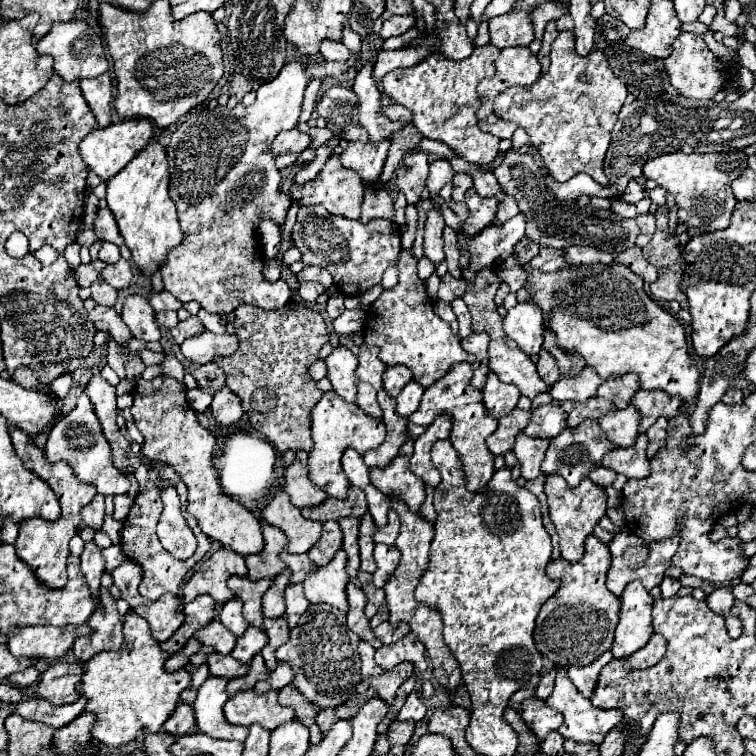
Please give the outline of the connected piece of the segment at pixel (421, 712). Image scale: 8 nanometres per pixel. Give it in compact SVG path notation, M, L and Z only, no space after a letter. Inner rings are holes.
M410 692L402 710L398 712L398 720L422 720L426 716L426 706L424 702L420 700L420 694L418 692Z

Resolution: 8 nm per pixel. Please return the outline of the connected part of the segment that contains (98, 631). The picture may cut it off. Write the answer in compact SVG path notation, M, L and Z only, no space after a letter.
M100 588L98 608L90 616L88 626L92 628L92 632L88 636L78 638L72 646L78 662L86 662L96 652L102 652L102 650L120 650L122 648L122 642L124 642L122 620L116 610L116 602L106 588Z

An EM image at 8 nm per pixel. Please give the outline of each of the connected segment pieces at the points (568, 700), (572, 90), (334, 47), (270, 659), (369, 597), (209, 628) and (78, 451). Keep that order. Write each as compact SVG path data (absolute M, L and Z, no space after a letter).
M556 666L556 686L554 692L546 698L546 704L558 712L564 714L564 722L558 728L558 732L564 738L570 738L574 742L592 742L592 744L600 744L600 740L604 740L604 734L610 732L616 724L622 722L622 712L620 710L600 710L596 706L592 706L592 702L588 698L584 698L576 686L570 682L566 668Z
M570 30L558 32L556 40L552 42L550 60L552 60L550 70L542 74L536 84L532 84L530 88L508 88L504 94L500 94L496 98L494 114L500 116L502 120L514 122L516 126L522 126L528 132L530 144L540 148L542 160L554 180L566 182L572 176L584 172L592 176L598 184L608 186L608 178L602 172L602 162L610 146L610 130L626 100L626 84L612 74L606 56L600 48L594 48L588 56L578 56L574 52L574 36Z
M322 40L322 44L320 44L320 54L322 54L326 60L346 62L346 66L348 66L350 50L348 50L340 40Z
M264 618L264 632L268 636L268 644L262 648L262 656L266 660L266 668L274 670L276 668L276 658L274 658L274 650L278 648L278 644L284 644L288 640L290 628L286 624L286 618Z
M358 572L358 578L362 582L362 592L366 592L366 616L372 618L376 612L378 612L378 606L384 602L384 590L382 588L376 588L372 584L372 578L364 572Z
M212 620L212 624L200 628L198 634L194 634L194 638L206 646L212 646L220 654L230 654L236 644L236 636L218 620Z
M82 394L78 398L78 404L74 406L74 410L70 414L62 416L52 426L52 430L48 434L48 442L44 446L44 452L46 452L46 458L50 462L66 460L82 482L90 482L90 484L96 486L98 494L116 496L116 494L126 494L128 488L130 488L130 480L122 472L118 472L112 464L110 444L108 444L104 432L102 432L100 420L94 412L94 404L90 402L90 398L86 394Z

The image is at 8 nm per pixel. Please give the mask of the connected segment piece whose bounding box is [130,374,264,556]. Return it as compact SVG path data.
M168 374L156 376L154 380L140 378L132 390L132 396L134 404L130 410L140 434L144 436L142 454L154 462L172 466L180 474L182 482L188 486L188 510L198 520L200 530L242 556L260 552L264 548L260 522L240 502L222 492L218 476L212 468L216 438L198 422L196 412L186 400L182 384Z

